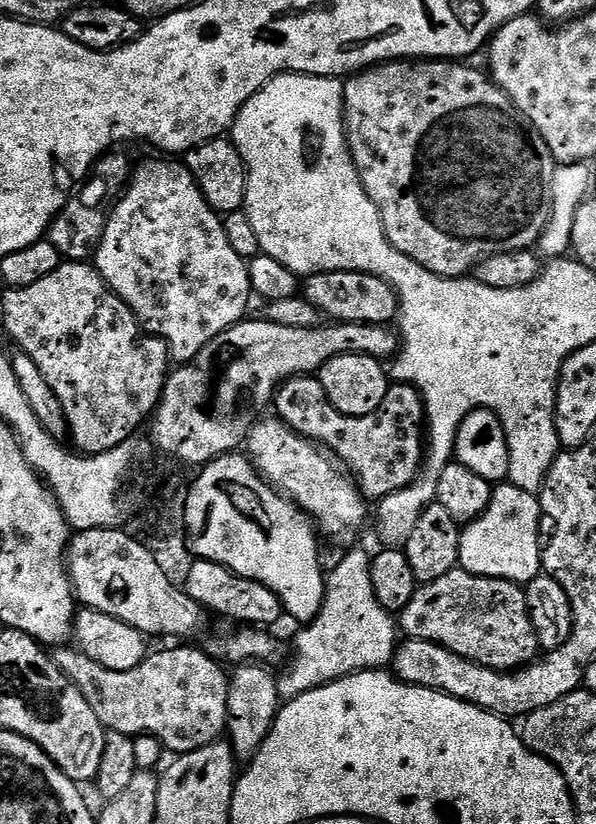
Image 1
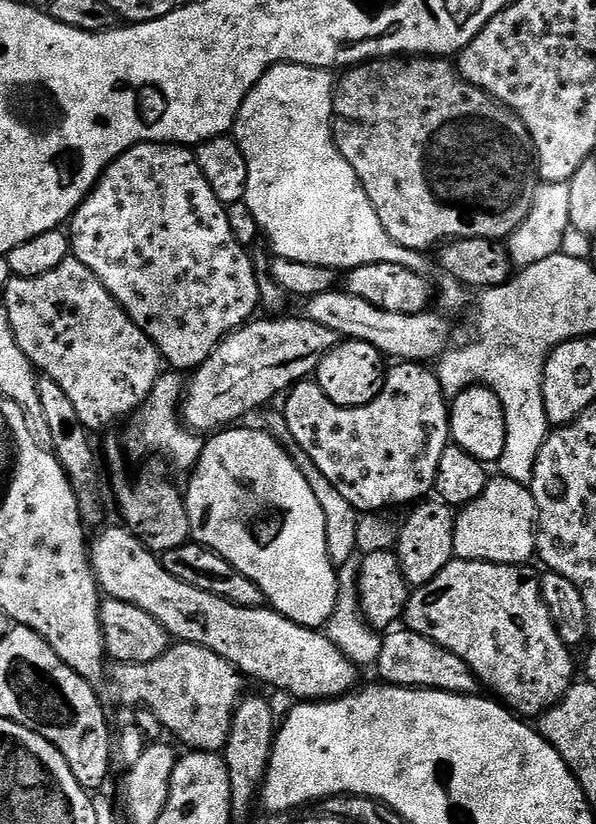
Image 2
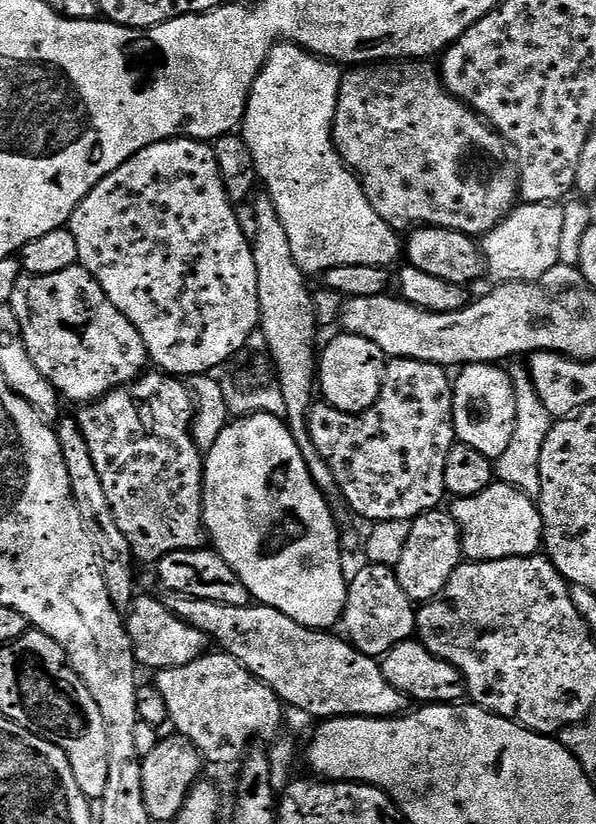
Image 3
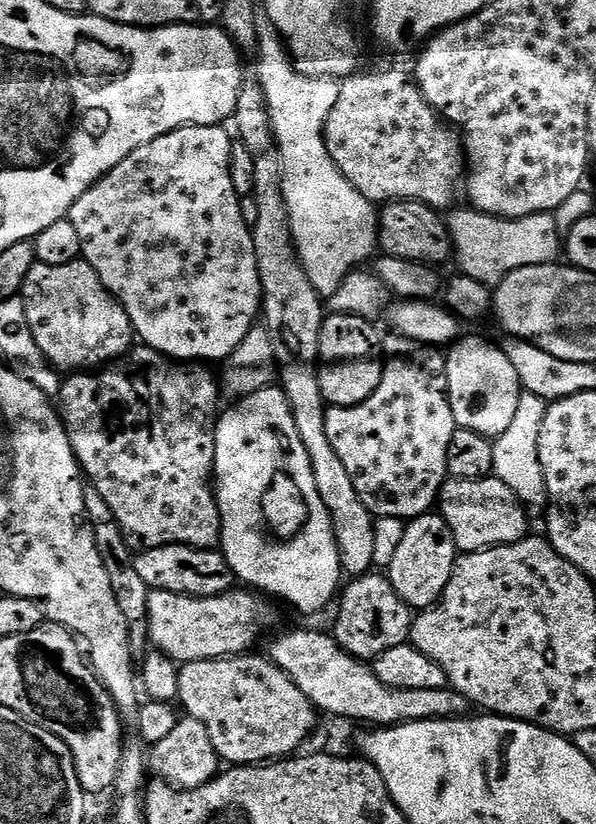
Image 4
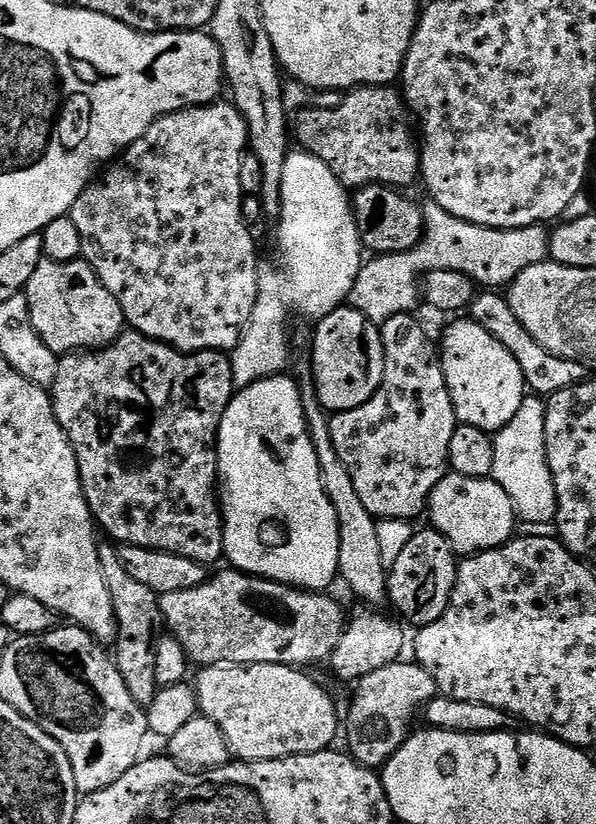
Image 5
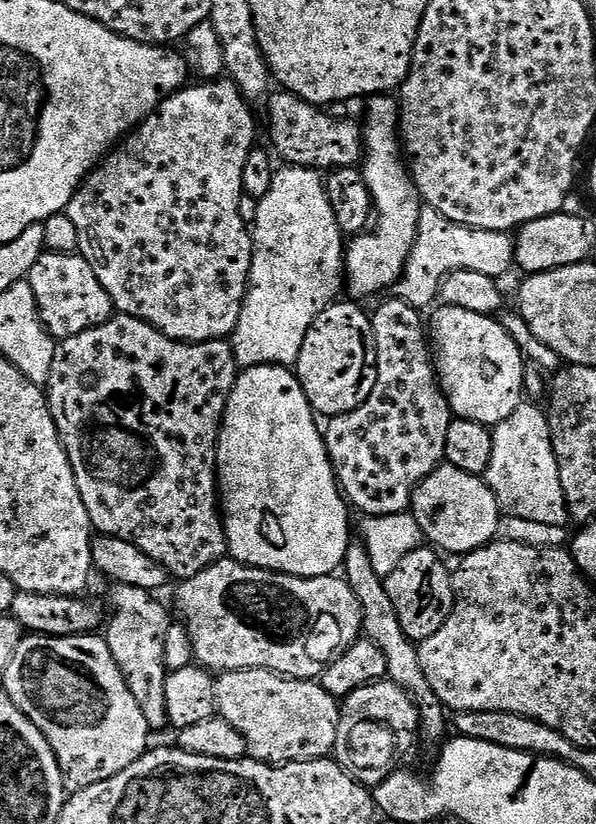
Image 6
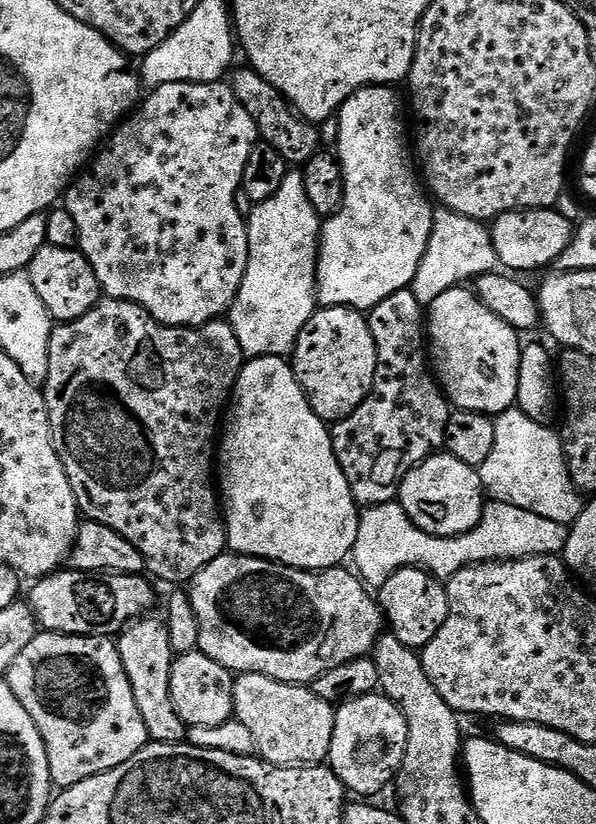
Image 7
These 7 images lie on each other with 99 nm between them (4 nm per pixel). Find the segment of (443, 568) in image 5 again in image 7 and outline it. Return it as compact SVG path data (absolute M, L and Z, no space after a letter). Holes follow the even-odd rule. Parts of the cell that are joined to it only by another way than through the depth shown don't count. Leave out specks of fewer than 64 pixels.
M403 568L392 575L378 589L378 603L390 627L390 635L398 638L402 646L422 650L438 634L442 622L448 617L448 590L437 577L422 568Z

